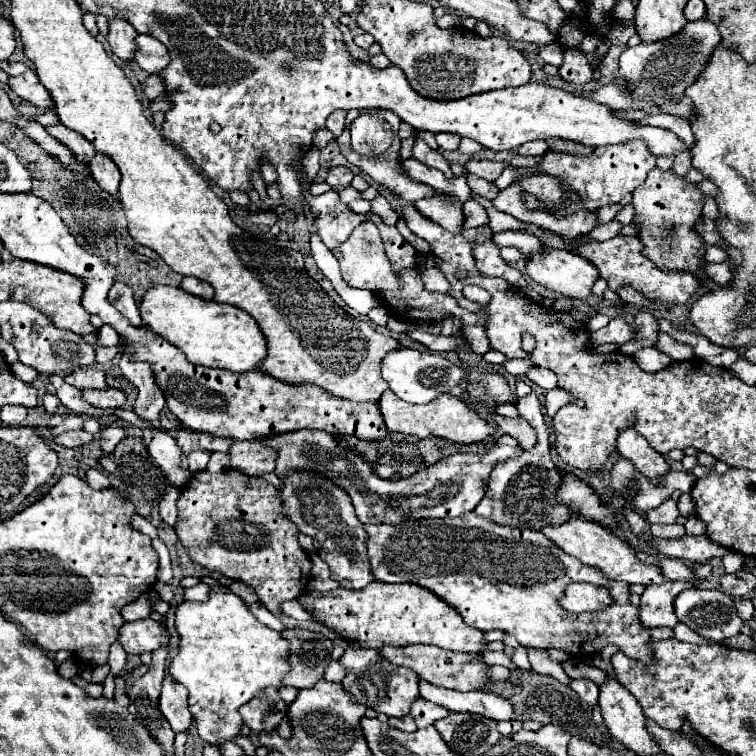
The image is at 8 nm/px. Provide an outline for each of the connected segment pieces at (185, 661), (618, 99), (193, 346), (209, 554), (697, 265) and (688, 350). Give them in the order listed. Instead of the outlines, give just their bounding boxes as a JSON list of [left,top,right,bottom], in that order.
[[169,592,289,746],[573,20,721,110],[139,286,267,372],[175,470,311,618],[633,168,705,276],[657,332,693,360]]

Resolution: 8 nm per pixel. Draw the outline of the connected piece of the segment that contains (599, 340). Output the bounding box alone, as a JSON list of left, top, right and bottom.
[591,318,633,346]

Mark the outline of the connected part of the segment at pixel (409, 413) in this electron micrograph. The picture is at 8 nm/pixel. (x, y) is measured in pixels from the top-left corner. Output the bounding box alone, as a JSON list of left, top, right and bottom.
[379,390,495,444]

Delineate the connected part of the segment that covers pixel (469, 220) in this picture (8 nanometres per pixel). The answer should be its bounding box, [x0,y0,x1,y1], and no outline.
[463,200,487,228]

